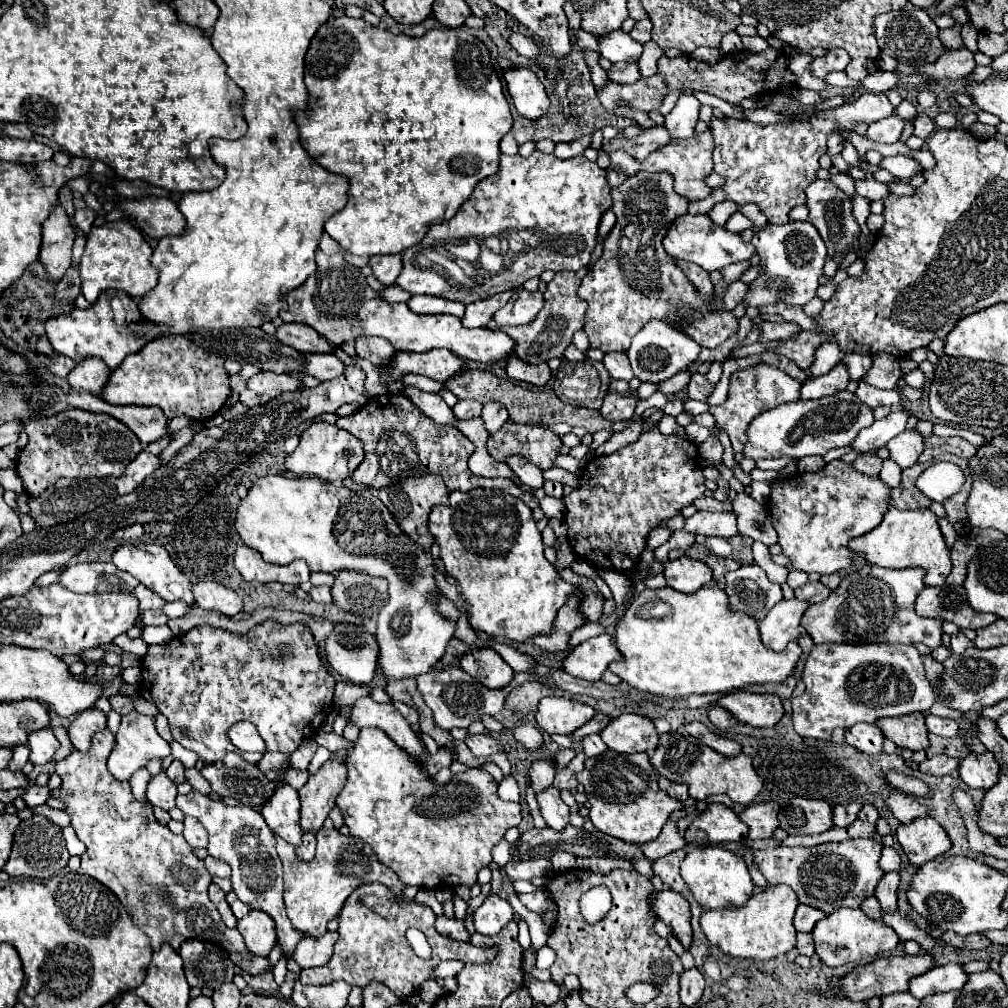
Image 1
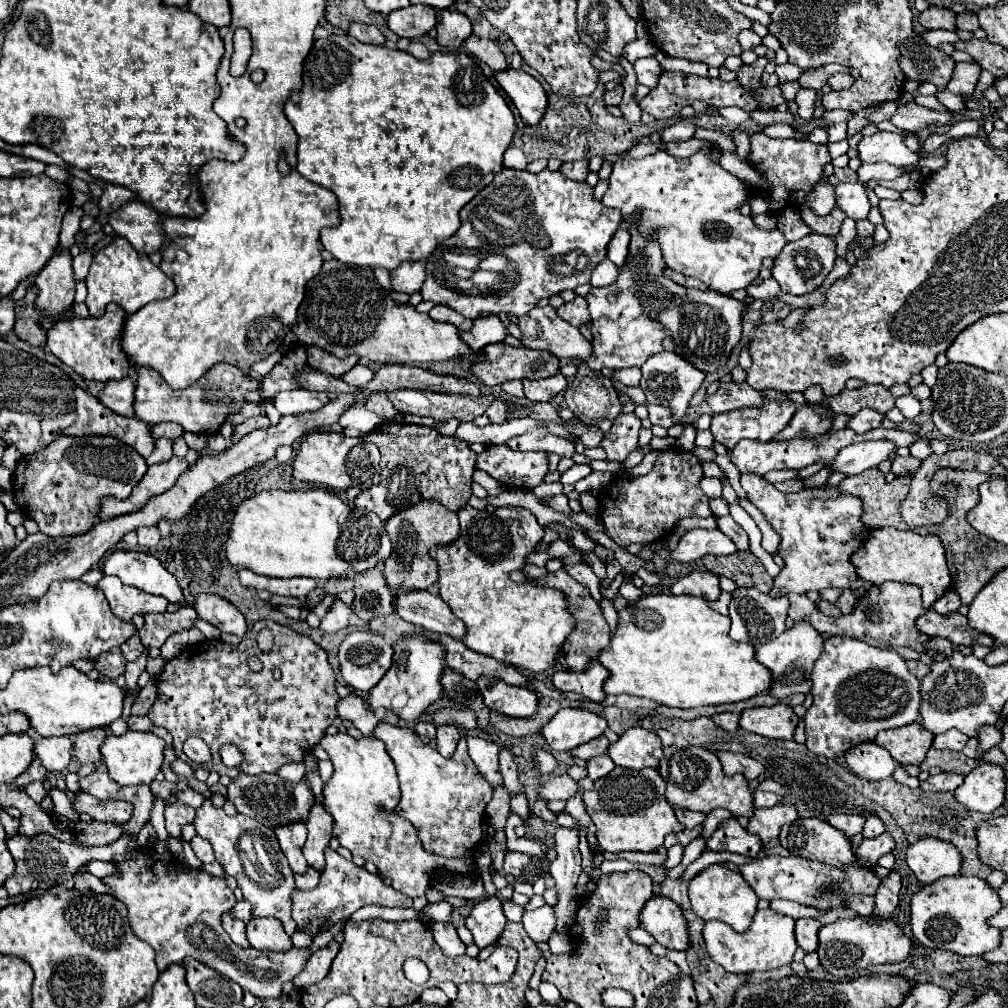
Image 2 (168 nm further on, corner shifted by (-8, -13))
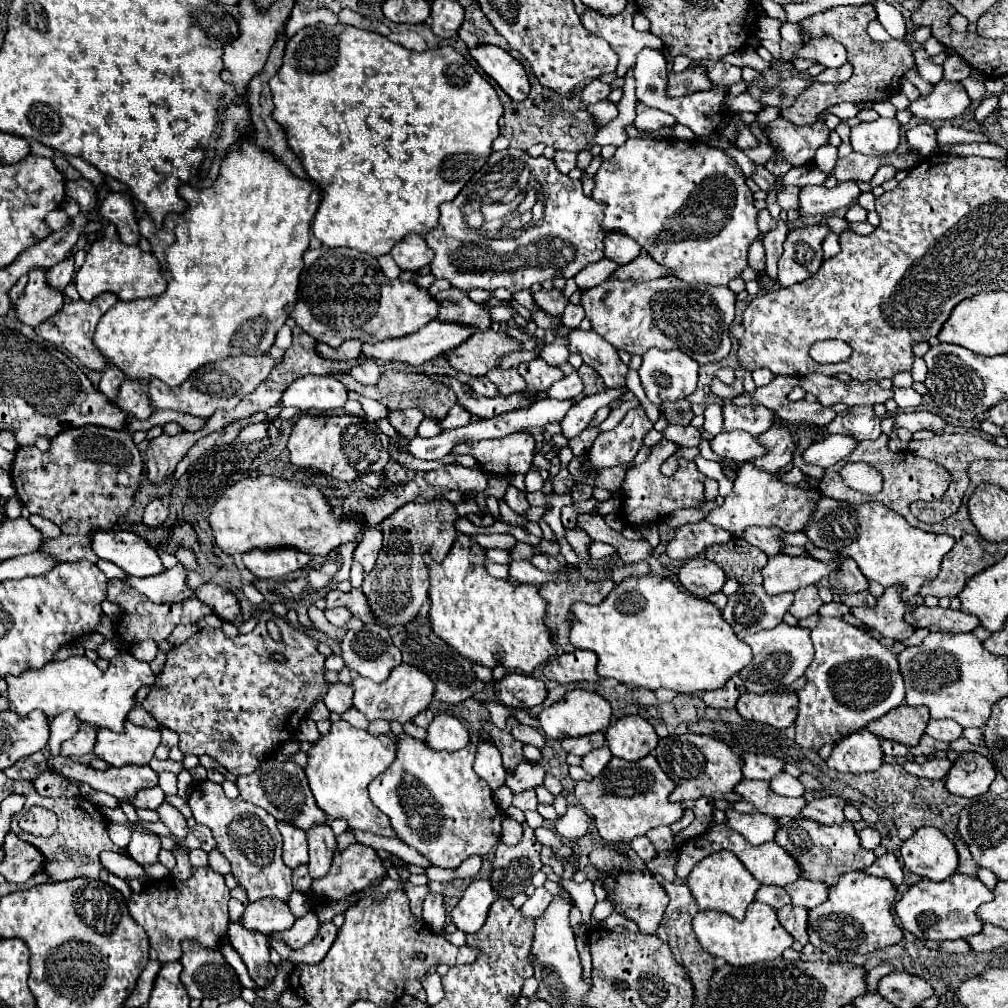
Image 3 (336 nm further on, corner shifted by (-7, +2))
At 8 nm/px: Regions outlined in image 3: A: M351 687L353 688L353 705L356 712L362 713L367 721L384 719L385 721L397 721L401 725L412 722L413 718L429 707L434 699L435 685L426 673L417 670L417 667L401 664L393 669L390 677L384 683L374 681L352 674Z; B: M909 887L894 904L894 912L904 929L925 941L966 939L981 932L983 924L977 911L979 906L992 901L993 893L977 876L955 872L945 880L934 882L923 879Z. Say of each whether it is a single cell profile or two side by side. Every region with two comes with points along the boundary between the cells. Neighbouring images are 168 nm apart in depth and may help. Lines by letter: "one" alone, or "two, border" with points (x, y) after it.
A: one
B: one

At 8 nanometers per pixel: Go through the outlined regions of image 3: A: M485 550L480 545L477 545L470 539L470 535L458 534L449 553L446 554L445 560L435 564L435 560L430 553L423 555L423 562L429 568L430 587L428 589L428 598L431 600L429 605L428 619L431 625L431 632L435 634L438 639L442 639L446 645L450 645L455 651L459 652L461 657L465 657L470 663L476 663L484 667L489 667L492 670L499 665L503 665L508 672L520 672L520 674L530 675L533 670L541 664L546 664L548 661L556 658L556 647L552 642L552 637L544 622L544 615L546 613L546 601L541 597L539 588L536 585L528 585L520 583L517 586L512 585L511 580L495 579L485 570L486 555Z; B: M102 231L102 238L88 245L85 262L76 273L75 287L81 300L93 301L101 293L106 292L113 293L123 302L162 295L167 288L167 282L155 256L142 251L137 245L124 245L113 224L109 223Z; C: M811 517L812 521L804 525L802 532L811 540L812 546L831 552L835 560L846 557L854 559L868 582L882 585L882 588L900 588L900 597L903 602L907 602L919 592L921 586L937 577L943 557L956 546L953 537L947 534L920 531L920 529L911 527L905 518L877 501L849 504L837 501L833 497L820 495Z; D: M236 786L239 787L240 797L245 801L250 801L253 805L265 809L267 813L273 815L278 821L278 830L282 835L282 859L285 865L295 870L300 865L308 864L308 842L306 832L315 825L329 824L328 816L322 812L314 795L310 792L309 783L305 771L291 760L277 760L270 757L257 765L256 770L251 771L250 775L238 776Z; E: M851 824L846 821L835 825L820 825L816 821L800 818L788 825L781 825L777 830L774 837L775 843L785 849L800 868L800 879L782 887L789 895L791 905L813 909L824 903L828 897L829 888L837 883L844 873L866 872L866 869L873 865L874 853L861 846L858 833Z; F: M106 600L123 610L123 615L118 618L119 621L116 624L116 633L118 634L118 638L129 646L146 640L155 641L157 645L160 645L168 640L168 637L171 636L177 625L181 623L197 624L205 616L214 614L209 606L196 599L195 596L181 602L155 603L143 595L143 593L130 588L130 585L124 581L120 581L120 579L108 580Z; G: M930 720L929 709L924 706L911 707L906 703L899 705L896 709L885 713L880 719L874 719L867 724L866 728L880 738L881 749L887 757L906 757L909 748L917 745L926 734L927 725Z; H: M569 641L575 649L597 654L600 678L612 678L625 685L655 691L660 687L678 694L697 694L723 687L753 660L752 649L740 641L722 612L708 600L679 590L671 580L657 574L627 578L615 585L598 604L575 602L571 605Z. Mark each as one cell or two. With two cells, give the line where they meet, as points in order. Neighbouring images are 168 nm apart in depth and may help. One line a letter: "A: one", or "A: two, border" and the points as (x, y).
A: one
B: one
C: one
D: two, border (278, 822), (288, 822), (305, 832)
E: two, border (800, 878), (822, 882), (829, 887)
F: one
G: two, border (880, 740), (883, 738), (895, 740), (910, 747)
H: one

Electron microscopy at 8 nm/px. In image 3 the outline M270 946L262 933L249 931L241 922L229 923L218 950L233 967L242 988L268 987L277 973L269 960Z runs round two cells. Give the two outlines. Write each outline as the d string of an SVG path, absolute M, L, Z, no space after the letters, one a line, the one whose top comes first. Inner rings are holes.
M241 922L229 923L227 934L230 945L239 953L251 979L258 988L268 987L274 980L277 969L269 960L270 946L266 936L249 931Z
M227 932L225 933L225 936L220 939L218 950L225 958L225 961L227 961L227 963L229 963L231 967L233 967L235 973L237 973L237 977L241 982L242 988L253 990L258 989L257 984L249 976L245 963L243 963L243 960L239 956L239 953L237 953L233 946L230 945L229 935L227 934Z

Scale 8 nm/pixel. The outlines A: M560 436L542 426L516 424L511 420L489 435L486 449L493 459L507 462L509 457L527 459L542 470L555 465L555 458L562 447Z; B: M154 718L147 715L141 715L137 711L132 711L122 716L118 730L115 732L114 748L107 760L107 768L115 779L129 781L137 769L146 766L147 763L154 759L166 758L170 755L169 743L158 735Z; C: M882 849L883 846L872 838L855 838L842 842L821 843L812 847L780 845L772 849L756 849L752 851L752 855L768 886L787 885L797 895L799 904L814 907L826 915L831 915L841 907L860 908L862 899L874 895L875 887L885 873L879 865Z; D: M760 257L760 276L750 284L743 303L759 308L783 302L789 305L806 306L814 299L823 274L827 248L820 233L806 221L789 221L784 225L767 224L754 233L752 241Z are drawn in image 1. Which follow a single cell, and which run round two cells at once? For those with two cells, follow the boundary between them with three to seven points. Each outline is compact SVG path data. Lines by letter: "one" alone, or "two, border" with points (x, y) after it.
A: one
B: one
C: one
D: one

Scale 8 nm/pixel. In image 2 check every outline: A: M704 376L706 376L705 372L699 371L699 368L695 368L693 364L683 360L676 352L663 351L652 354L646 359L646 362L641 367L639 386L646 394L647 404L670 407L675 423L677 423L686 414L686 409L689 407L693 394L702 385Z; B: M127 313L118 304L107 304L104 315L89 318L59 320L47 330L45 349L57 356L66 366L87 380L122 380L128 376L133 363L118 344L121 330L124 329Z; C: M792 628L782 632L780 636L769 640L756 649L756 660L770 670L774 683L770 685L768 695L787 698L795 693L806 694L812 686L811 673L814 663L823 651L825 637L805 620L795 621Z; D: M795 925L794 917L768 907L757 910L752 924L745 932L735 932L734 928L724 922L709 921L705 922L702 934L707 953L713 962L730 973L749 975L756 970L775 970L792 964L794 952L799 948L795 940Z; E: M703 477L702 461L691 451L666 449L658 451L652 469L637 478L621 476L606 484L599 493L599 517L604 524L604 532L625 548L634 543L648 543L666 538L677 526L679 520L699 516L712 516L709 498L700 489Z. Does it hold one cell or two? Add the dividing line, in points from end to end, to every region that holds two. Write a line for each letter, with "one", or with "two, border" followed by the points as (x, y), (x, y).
A: one
B: one
C: one
D: one
E: one

